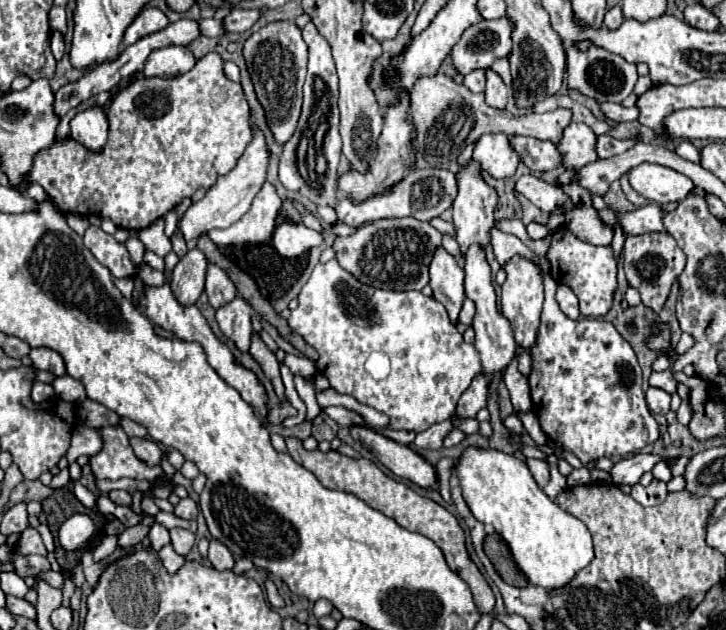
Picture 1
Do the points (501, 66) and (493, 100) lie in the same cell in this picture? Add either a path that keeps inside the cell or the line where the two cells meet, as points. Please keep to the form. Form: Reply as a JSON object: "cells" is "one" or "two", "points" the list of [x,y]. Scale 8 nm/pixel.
{"cells":"two","points":[[491,68],[492,70],[495,70],[495,73],[497,73],[497,75],[501,77],[503,83],[505,83],[505,85],[511,90]]}

